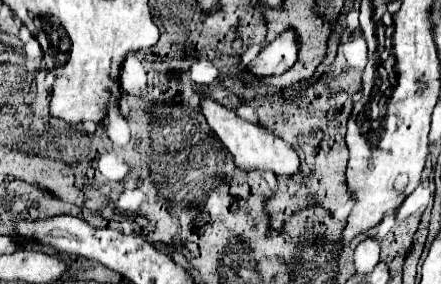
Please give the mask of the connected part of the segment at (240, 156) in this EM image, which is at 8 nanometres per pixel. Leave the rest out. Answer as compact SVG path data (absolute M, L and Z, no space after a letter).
M204 100L202 102L202 114L206 116L210 128L216 132L216 136L222 140L222 144L228 148L228 152L234 156L234 164L240 170L266 170L272 172L276 176L294 176L300 172L300 160L298 154L278 136L266 132L262 126L250 124L246 120L242 120L236 112L224 108L222 104L214 102L214 100Z

